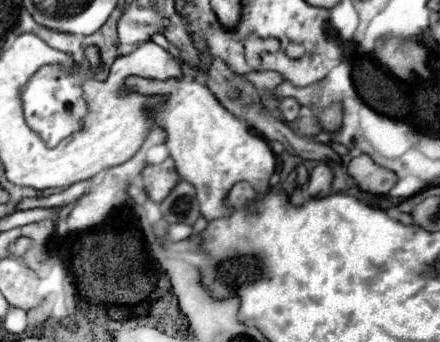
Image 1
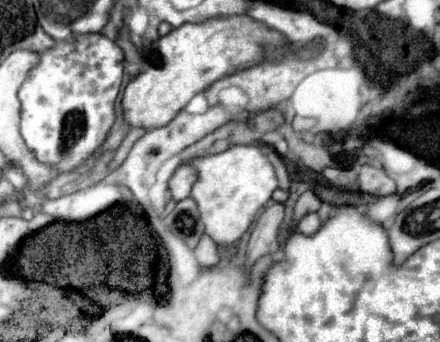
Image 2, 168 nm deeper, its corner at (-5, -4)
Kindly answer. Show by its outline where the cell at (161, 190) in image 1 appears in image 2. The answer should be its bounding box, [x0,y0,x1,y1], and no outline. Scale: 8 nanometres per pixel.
[168,164,196,202]

